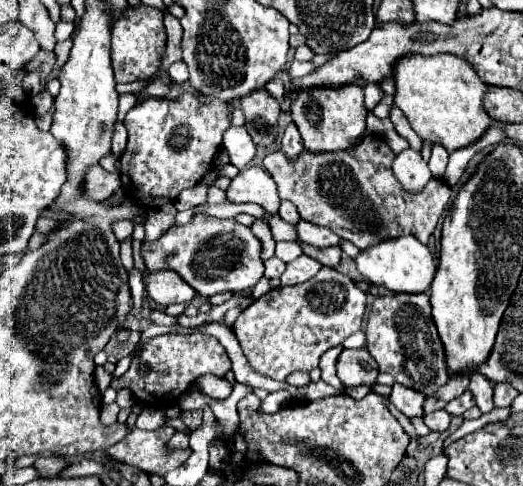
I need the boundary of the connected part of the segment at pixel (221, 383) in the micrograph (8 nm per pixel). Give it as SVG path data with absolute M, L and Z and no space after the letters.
M205 374L199 378L199 392L209 398L223 400L231 394L231 382L227 382L225 378L219 378L215 374Z

